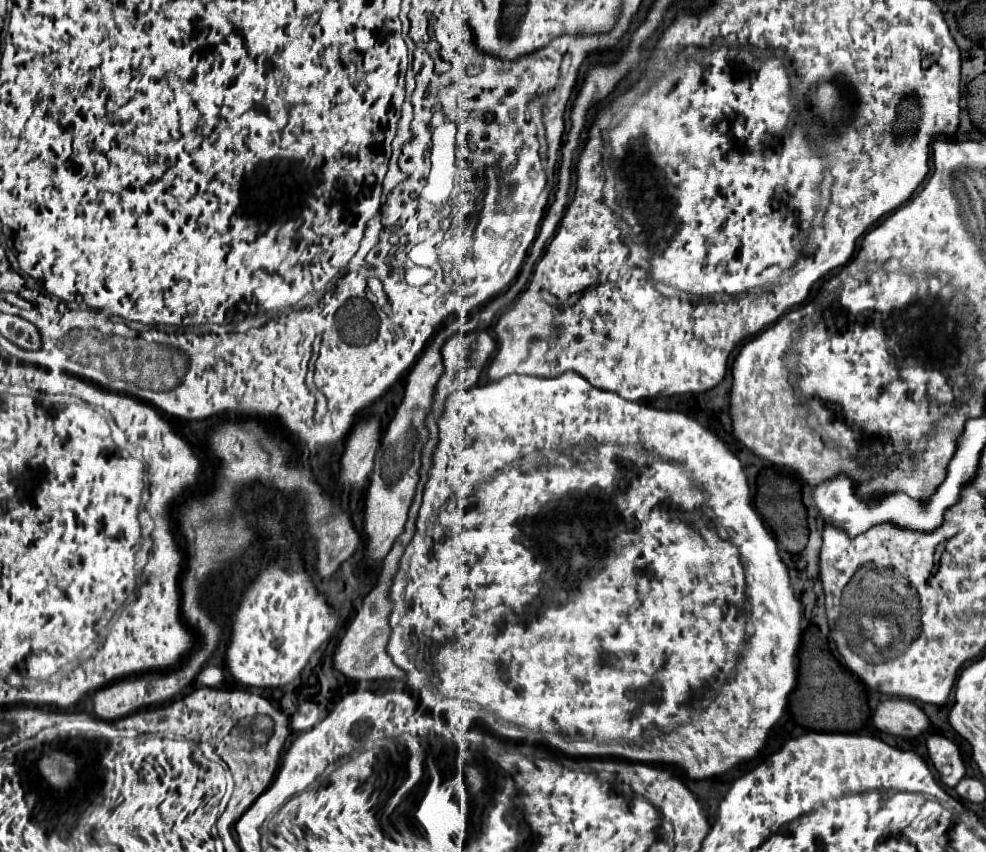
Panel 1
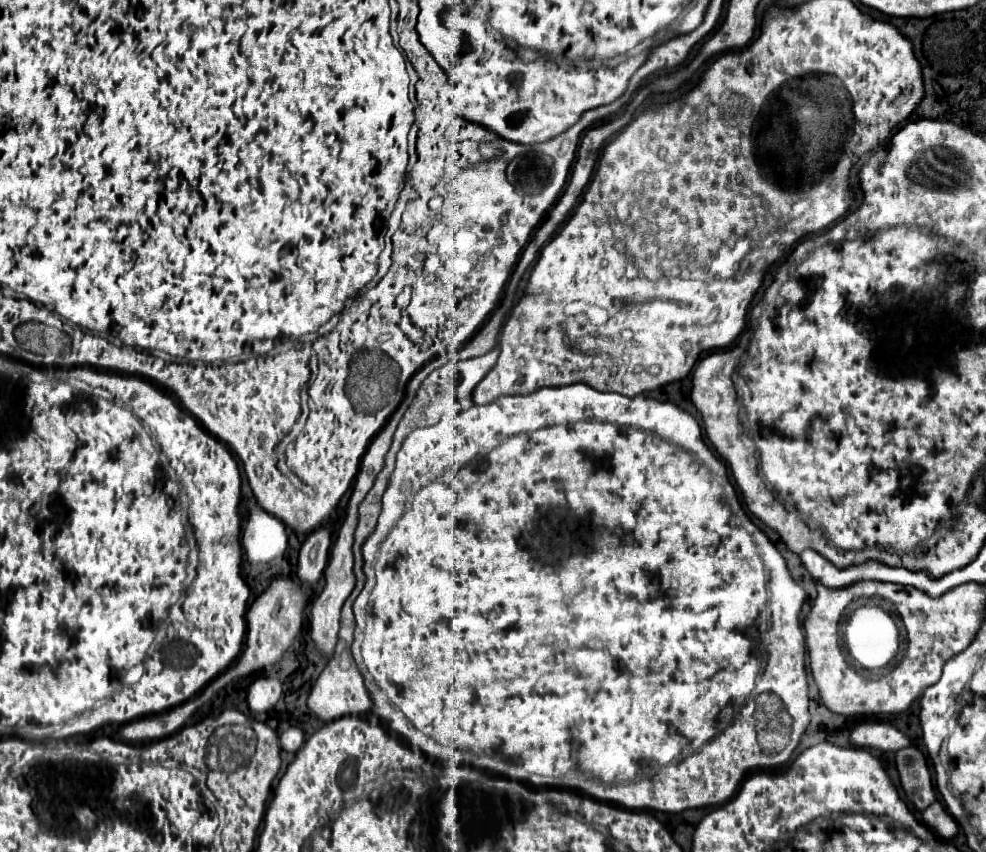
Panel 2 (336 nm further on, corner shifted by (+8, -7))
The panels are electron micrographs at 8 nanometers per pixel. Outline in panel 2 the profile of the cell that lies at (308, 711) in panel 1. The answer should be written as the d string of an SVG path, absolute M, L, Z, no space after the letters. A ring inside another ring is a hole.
M288 728L280 736L280 746L286 752L296 752L302 746L302 742L304 742L304 732L300 728Z

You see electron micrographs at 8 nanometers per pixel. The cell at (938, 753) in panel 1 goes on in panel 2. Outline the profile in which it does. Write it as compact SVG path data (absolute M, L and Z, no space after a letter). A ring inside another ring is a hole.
M916 746L902 748L896 752L896 768L908 802L920 812L928 808L936 800L936 792L924 754Z

